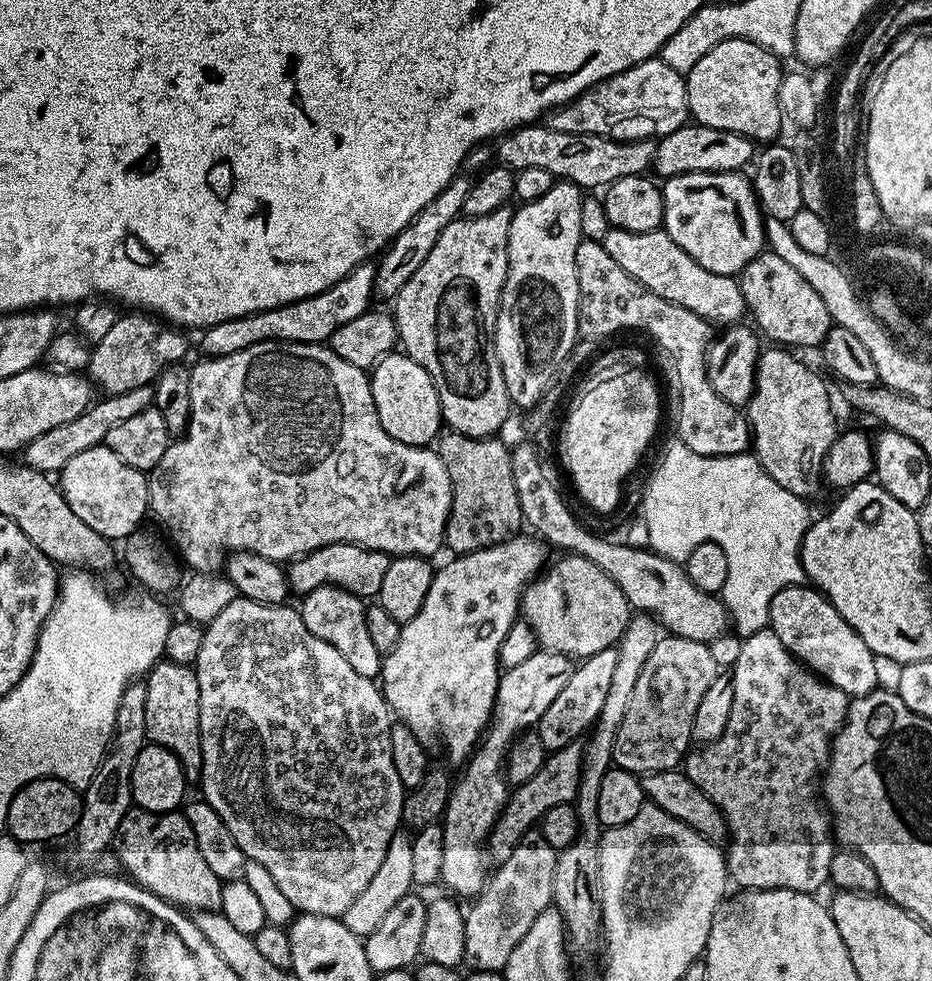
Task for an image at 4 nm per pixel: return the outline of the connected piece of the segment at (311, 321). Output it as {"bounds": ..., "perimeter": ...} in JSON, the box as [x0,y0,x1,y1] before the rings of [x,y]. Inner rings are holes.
{"bounds":[200,262,376,357],"perimeter":[[[372,262],[359,264],[350,274],[346,274],[346,278],[342,278],[334,286],[330,286],[310,298],[283,304],[270,310],[255,312],[242,318],[230,318],[226,322],[218,322],[214,326],[203,329],[201,336],[204,337],[200,340],[200,348],[204,352],[201,353],[205,357],[238,354],[238,350],[246,350],[250,346],[270,342],[271,340],[279,340],[282,344],[324,344],[331,341],[334,330],[338,330],[338,326],[346,326],[346,322],[351,322],[354,318],[358,318],[358,314],[369,311],[371,304],[368,303],[374,300],[375,286],[376,264]]]}

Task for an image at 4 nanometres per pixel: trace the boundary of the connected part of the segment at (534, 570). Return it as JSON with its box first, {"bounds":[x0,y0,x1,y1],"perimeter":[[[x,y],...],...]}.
{"bounds":[378,534,545,765],"perimeter":[[[517,534],[508,537],[507,540],[498,542],[489,548],[479,548],[473,552],[453,555],[449,564],[444,564],[435,569],[432,581],[430,582],[430,590],[426,590],[426,598],[422,602],[422,610],[418,610],[418,614],[414,614],[414,618],[410,618],[410,622],[401,624],[400,633],[398,634],[398,642],[394,646],[394,650],[390,650],[383,657],[380,674],[378,677],[378,687],[384,693],[384,700],[395,719],[399,723],[408,727],[424,747],[432,750],[436,743],[444,744],[444,752],[448,755],[447,763],[449,765],[463,765],[468,757],[476,751],[477,743],[488,726],[488,721],[492,718],[492,708],[496,705],[496,691],[498,690],[498,682],[502,675],[500,666],[500,647],[502,646],[502,638],[506,638],[506,633],[510,631],[512,623],[518,619],[522,612],[522,601],[524,599],[524,589],[533,583],[541,575],[542,569],[545,567],[544,560],[545,545],[541,543],[535,535]]]}

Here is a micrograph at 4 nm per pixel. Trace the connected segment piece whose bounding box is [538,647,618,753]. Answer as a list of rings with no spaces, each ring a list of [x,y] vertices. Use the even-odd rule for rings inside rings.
[[[611,647],[598,650],[598,654],[581,659],[578,666],[573,667],[566,686],[562,686],[558,698],[550,702],[546,714],[542,714],[540,719],[538,731],[545,750],[549,753],[562,750],[566,746],[577,743],[591,729],[596,719],[602,714],[602,705],[606,703],[606,694],[610,691],[614,665],[617,662],[616,648]]]

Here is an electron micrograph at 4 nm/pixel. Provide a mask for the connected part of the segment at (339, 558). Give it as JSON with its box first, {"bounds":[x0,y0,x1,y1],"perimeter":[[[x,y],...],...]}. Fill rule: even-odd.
{"bounds":[287,544,389,598],"perimeter":[[[359,544],[322,546],[287,565],[288,586],[293,593],[300,592],[299,594],[335,586],[353,592],[355,596],[361,598],[376,598],[382,590],[382,577],[386,575],[389,559],[386,553],[374,552],[371,548],[361,548]]]}

